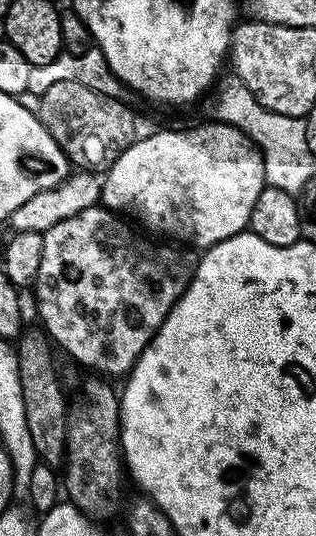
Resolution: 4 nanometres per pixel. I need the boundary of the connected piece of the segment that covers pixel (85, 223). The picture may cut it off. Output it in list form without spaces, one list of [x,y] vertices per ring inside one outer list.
[[[98,204],[49,227],[43,234],[41,271],[33,286],[47,336],[77,364],[107,379],[131,372],[199,265],[194,248],[146,241],[119,217]]]

